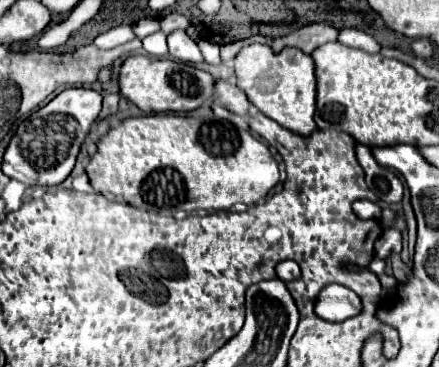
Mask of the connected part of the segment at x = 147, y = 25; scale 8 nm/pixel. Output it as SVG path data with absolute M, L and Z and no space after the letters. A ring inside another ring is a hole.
M143 18L132 25L133 31L137 37L143 39L160 29L159 20L154 18Z

